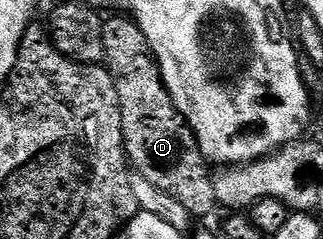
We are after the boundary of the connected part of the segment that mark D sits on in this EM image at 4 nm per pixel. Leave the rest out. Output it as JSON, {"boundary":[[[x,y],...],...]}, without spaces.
{"boundary":[[[120,16],[124,17],[112,17],[104,21],[104,30],[102,31],[102,43],[104,44],[103,64],[111,71],[114,83],[118,87],[118,103],[122,111],[122,131],[124,132],[124,152],[128,155],[131,168],[135,170],[135,172],[140,173],[142,179],[154,183],[154,187],[158,187],[158,191],[166,191],[166,195],[174,195],[174,199],[178,199],[178,203],[182,203],[182,207],[186,207],[186,211],[190,211],[193,218],[200,219],[200,217],[208,217],[211,215],[212,209],[215,210],[217,208],[216,196],[214,195],[214,183],[212,182],[213,174],[211,172],[208,173],[208,169],[210,170],[209,162],[205,161],[202,151],[198,147],[198,139],[194,135],[194,131],[186,123],[186,119],[178,111],[178,107],[174,107],[174,99],[170,99],[168,88],[162,79],[160,68],[156,62],[156,56],[152,53],[152,48],[146,39],[146,35],[142,35],[142,31],[138,28],[135,21],[132,20],[131,16]]]}

